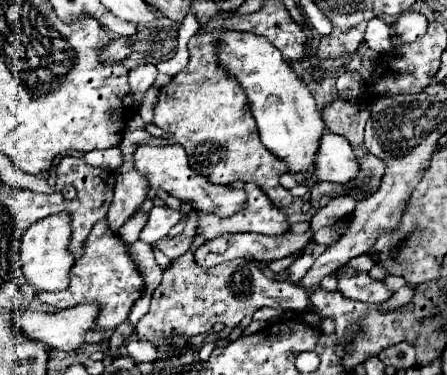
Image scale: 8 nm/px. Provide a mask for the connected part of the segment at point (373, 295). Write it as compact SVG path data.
M344 269L338 279L338 291L344 297L362 303L384 303L390 297L390 291L382 285L382 281L370 279L366 273L356 273L352 269Z

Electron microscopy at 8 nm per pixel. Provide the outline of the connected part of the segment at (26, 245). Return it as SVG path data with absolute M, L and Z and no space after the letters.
M54 213L30 225L30 229L22 237L22 271L36 293L56 293L68 287L68 273L74 265L74 257L68 251L70 239L70 215L68 213Z

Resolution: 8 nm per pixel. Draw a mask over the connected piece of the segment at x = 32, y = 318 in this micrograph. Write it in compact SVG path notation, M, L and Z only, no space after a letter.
M76 305L72 309L44 313L18 311L18 329L32 341L42 341L56 351L72 351L84 343L84 333L94 327L96 305Z

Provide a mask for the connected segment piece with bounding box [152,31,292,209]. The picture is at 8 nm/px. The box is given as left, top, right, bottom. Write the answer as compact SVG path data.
M212 31L190 39L190 61L184 71L176 73L172 81L160 89L152 123L180 143L190 157L188 163L192 169L214 185L224 185L238 179L244 183L252 181L270 201L274 201L278 209L288 209L292 205L292 195L280 185L280 177L288 173L288 163L262 145L246 95L238 83L218 67L218 33L220 31Z

